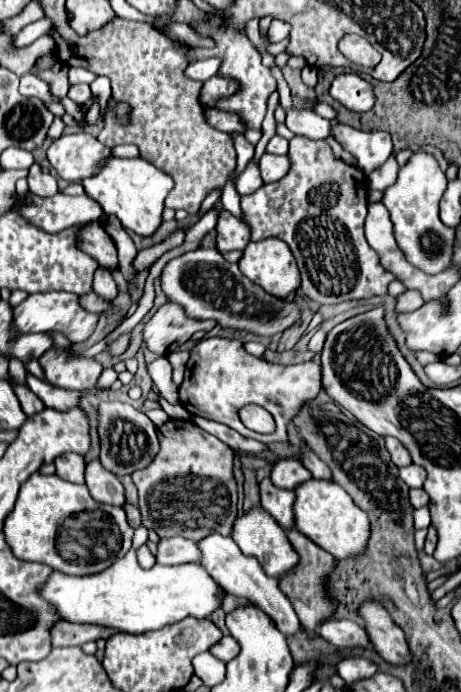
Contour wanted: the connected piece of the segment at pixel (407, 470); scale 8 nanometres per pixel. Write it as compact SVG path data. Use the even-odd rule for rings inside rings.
M409 464L405 468L399 468L399 474L401 474L401 480L409 486L409 488L421 488L423 482L425 482L425 468L421 468L419 464Z

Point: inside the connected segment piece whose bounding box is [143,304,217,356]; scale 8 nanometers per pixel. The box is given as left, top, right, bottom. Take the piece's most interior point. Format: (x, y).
(170, 327)

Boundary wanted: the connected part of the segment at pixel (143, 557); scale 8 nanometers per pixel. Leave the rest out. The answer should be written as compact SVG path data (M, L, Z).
M147 546L137 548L137 562L139 562L141 568L151 568L151 566L155 564L155 558L153 558L153 554L149 552Z

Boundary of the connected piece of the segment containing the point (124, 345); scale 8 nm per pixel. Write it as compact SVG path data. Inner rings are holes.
M127 332L127 334L121 334L119 338L115 338L115 340L109 342L107 352L109 352L111 356L121 356L121 354L125 354L127 348L129 348L129 340L131 340L131 334L129 334L129 332Z

